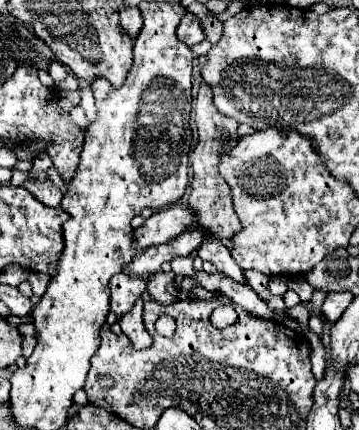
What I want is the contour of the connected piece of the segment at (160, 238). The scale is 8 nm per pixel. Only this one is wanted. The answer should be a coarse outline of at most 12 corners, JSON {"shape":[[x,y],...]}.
{"shape":[[190,207],[154,211],[134,229],[138,249],[162,245],[196,221]]}

